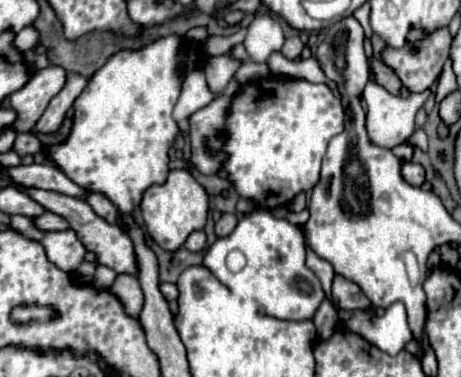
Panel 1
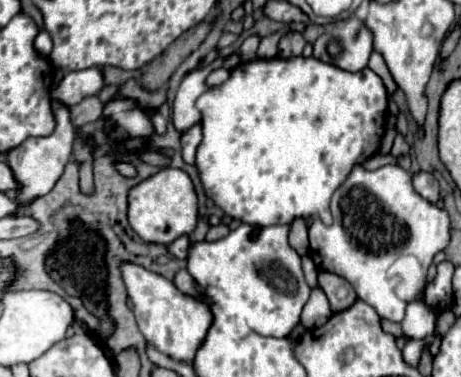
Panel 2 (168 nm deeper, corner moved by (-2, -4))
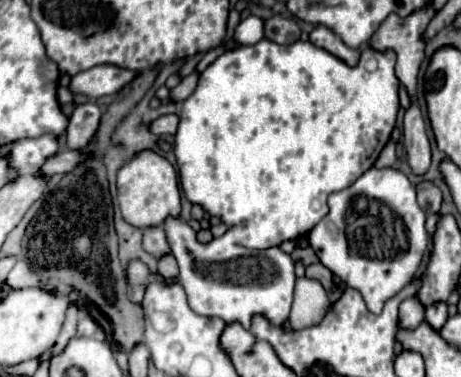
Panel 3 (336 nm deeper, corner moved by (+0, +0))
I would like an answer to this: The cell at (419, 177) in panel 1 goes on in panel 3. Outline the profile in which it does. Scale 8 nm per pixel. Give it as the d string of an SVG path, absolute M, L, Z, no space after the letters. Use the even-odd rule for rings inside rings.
M421 181L417 185L417 201L425 213L437 213L441 207L441 191L431 181Z

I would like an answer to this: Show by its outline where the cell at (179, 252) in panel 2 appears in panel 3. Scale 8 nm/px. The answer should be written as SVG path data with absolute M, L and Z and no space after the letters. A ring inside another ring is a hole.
M151 227L143 231L143 247L147 253L161 257L161 255L169 255L169 241L165 239L165 231L161 231L161 227Z

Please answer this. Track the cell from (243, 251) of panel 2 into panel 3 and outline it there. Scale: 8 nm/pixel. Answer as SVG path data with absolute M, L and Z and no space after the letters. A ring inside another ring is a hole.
M169 217L163 225L171 253L179 263L179 283L187 291L189 305L195 313L207 317L219 317L225 323L241 321L245 329L251 329L253 315L265 315L269 323L281 327L289 319L295 287L293 259L281 247L267 247L265 251L247 249L237 245L235 231L215 237L209 243L199 243L195 231L181 219Z

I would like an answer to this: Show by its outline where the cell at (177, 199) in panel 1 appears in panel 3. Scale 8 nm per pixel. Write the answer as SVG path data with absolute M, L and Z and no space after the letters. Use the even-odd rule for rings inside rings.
M153 151L139 153L133 161L123 165L117 173L121 215L133 227L159 227L169 215L181 215L181 193L175 167Z

